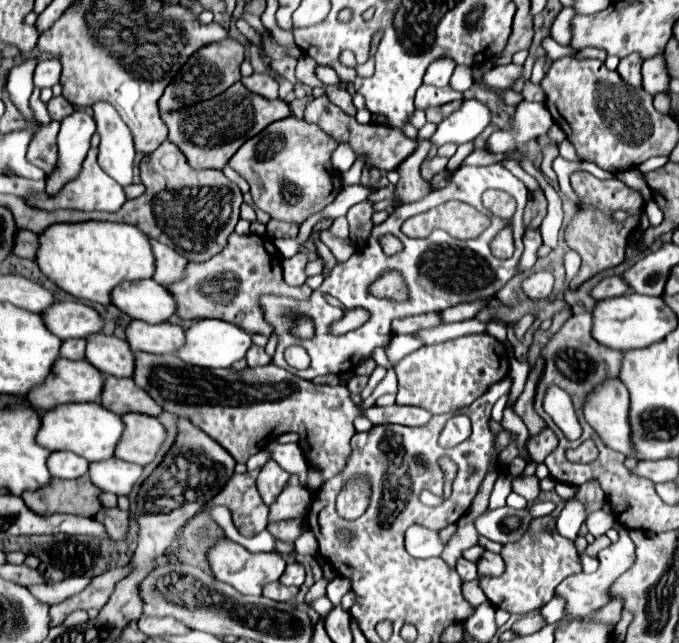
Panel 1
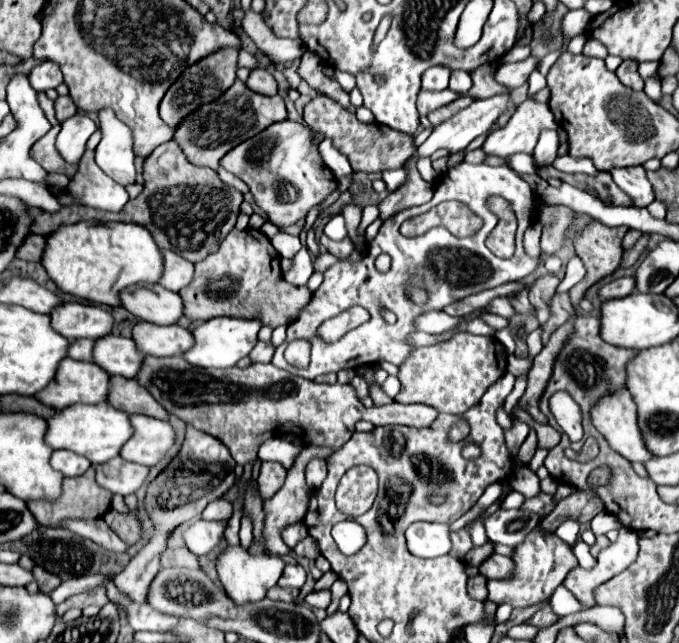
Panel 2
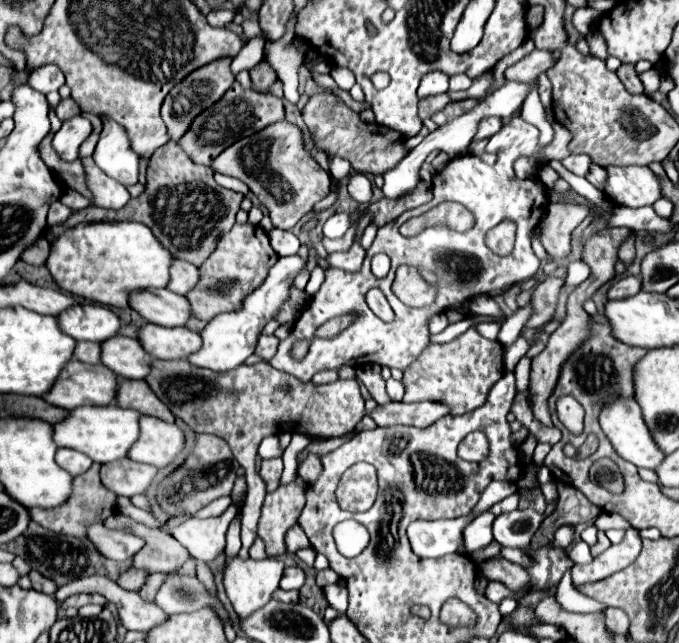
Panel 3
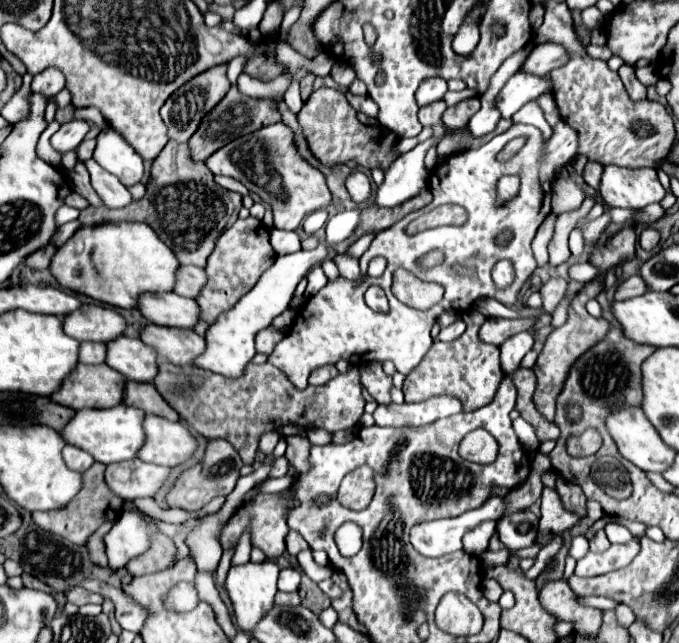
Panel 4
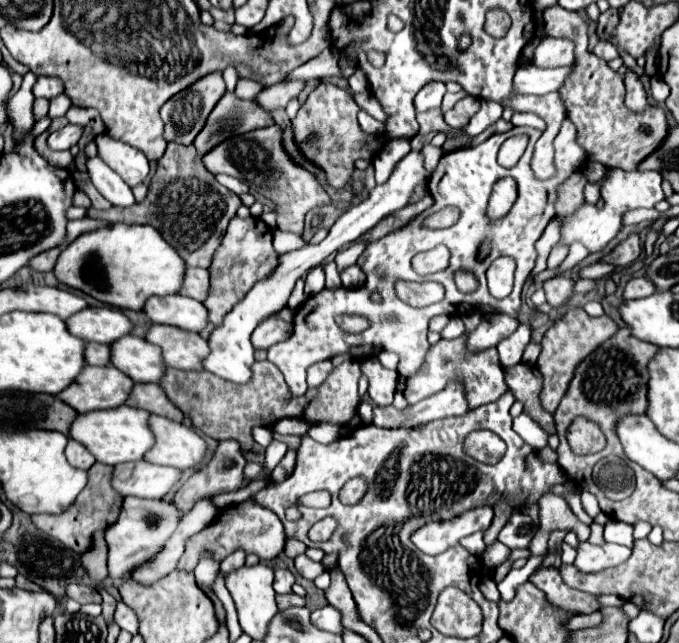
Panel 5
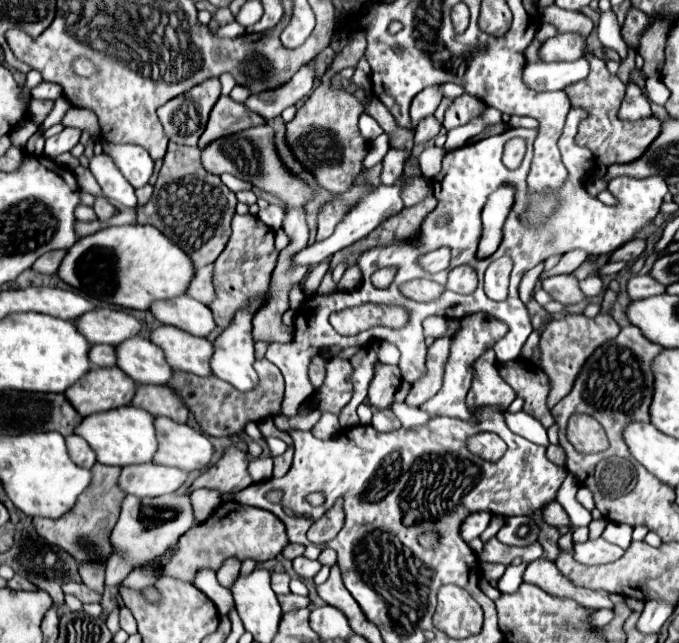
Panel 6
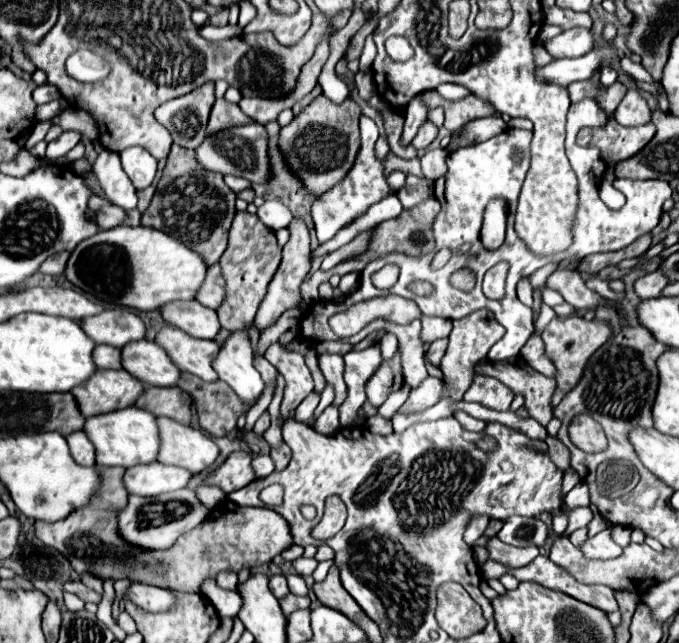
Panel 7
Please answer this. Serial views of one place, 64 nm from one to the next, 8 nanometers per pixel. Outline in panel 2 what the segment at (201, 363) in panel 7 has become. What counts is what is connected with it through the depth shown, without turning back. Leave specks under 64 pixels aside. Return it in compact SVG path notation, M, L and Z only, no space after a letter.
M138 322L132 330L132 338L138 350L146 356L182 356L192 348L192 332L174 324L174 326L156 326L150 322Z

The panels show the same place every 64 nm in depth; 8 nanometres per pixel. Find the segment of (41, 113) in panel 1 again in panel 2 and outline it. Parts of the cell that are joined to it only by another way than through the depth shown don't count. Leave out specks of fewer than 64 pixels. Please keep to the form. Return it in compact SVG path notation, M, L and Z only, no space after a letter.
M38 92L38 102L40 102L40 106L42 106L46 118L50 120L50 124L60 124L60 122L56 120L56 114L54 114L54 102L48 100L48 96L42 94L42 92Z

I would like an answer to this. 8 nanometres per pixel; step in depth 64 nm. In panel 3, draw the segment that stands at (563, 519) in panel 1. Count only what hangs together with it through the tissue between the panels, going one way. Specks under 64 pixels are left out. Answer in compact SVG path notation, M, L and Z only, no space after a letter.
M570 524L558 528L554 534L554 540L552 540L552 546L554 548L568 548L572 544L572 532L574 532L574 528Z

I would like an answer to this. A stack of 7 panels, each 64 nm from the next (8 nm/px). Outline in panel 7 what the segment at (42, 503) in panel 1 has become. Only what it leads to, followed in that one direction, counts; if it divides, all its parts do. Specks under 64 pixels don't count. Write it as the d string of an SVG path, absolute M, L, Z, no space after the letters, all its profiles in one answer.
M96 466L102 474L102 490L98 502L86 508L74 510L60 522L36 522L36 536L50 548L60 550L78 574L92 574L100 580L122 580L142 582L158 588L170 588L178 592L200 592L200 586L208 578L216 578L220 572L240 572L242 568L258 568L270 564L274 556L294 544L288 522L270 508L242 508L232 500L224 498L218 510L194 530L186 532L172 548L166 550L144 550L126 542L118 532L116 508L124 506L128 492L122 484L124 468Z

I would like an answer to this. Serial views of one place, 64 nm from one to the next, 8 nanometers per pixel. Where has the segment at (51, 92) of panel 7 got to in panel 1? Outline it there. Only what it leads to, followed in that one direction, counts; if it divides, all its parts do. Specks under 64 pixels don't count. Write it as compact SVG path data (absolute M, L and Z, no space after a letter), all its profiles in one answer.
M56 58L38 62L36 72L34 72L34 86L52 88L58 82L60 82L60 62Z

